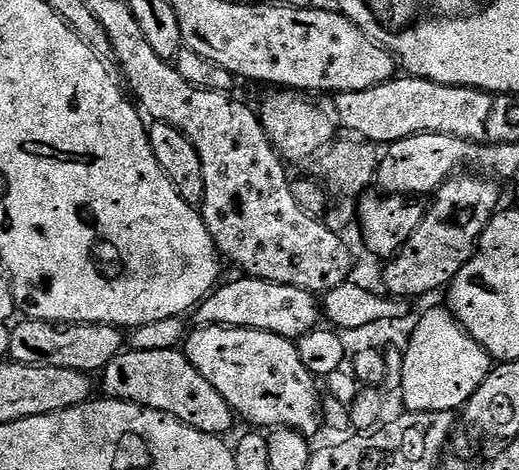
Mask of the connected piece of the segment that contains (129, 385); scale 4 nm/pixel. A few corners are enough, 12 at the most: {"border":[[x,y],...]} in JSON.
{"border":[[121,351],[109,397],[227,437],[238,417],[183,351]]}

